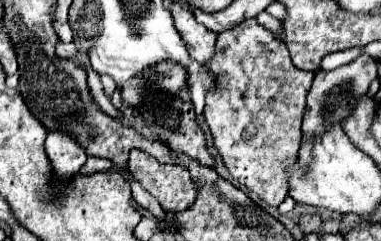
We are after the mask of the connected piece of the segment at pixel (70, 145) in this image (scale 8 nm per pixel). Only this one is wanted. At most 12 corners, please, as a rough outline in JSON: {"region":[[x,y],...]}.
{"region":[[62,131],[46,137],[56,181],[64,185],[86,163],[84,147]]}

